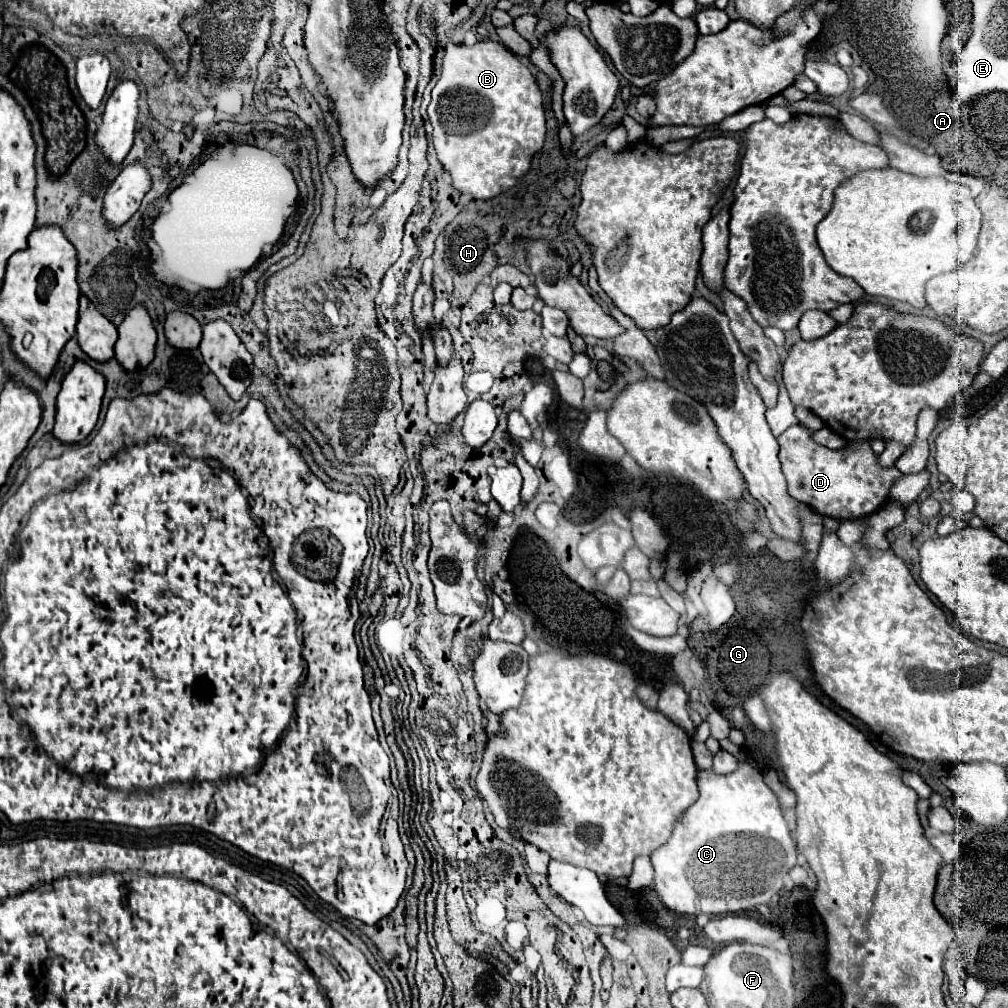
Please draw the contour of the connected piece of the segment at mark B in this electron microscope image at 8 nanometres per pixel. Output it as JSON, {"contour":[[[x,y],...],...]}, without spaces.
{"contour":[[[491,40],[473,46],[445,46],[443,72],[433,88],[427,112],[433,124],[433,144],[439,162],[451,174],[453,186],[461,194],[471,194],[475,200],[489,200],[501,190],[514,187],[531,170],[533,154],[541,150],[545,140],[543,92],[535,76],[505,46]]]}

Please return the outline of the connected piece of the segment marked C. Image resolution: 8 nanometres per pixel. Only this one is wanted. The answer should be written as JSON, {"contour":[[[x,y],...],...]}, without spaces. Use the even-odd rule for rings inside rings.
{"contour":[[[741,762],[739,768],[727,776],[699,770],[697,784],[697,802],[679,816],[671,838],[651,854],[657,894],[669,910],[681,914],[729,914],[767,904],[783,888],[783,874],[797,864],[797,846],[783,818],[777,796],[763,782],[763,774],[747,762]]]}

